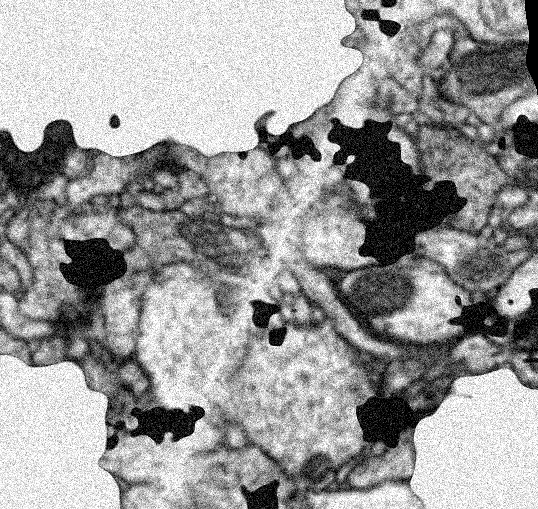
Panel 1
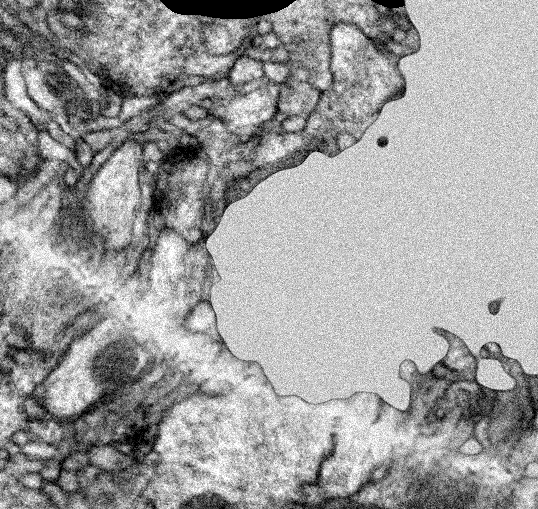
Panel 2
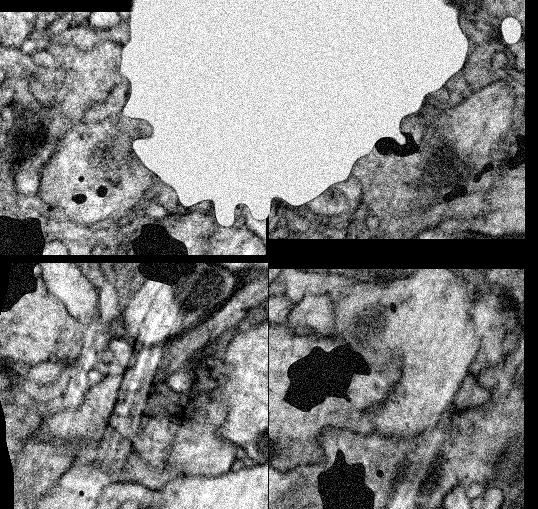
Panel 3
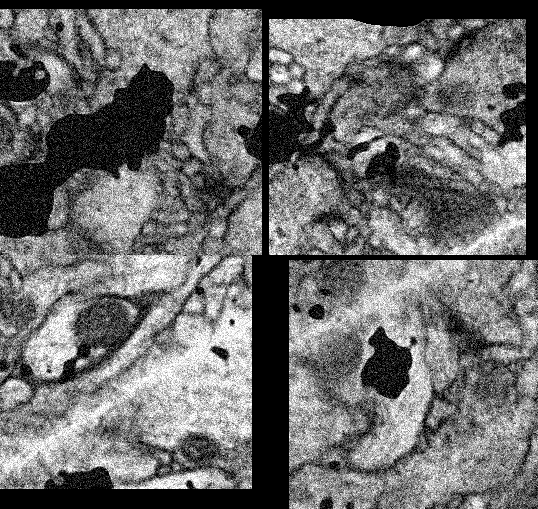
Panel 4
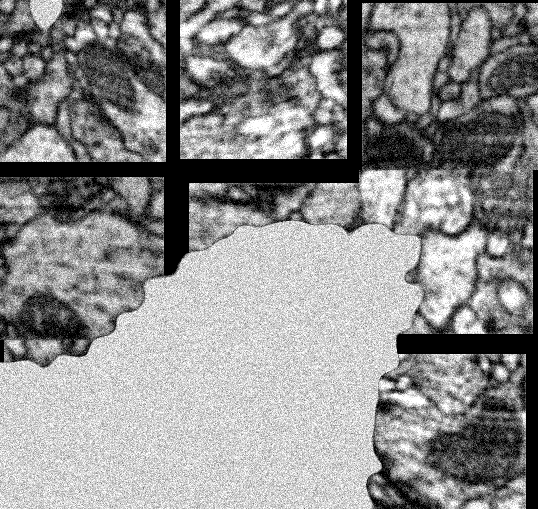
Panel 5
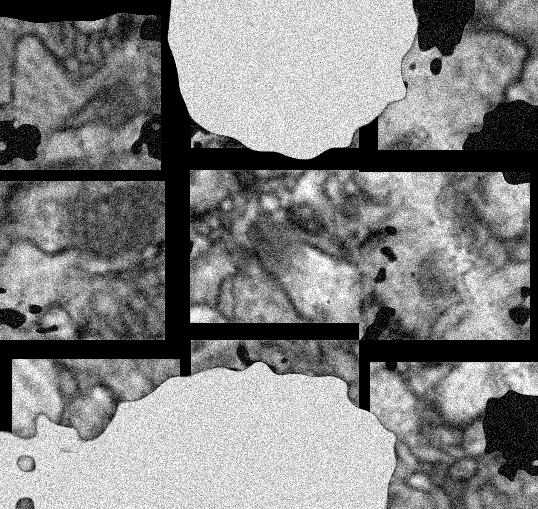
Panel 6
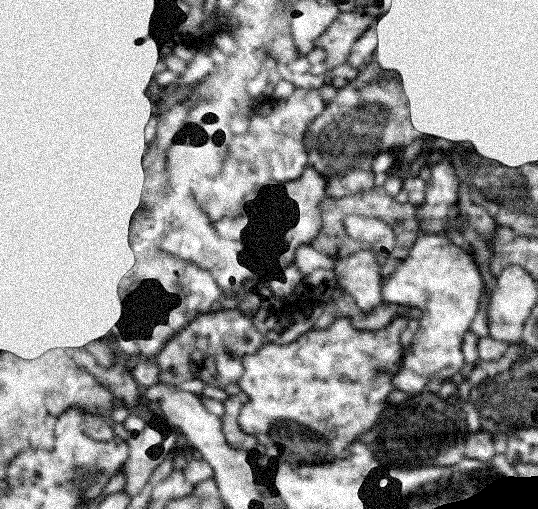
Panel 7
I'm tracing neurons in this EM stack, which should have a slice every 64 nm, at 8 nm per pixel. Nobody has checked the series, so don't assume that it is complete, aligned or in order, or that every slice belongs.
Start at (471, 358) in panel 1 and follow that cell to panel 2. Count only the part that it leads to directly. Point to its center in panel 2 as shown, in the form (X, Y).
(50, 432)

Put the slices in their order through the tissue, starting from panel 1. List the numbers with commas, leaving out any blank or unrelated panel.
1, 4, 3, 2, 6, 5, 7

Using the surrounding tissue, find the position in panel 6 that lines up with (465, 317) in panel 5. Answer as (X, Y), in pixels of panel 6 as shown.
(60, 319)

